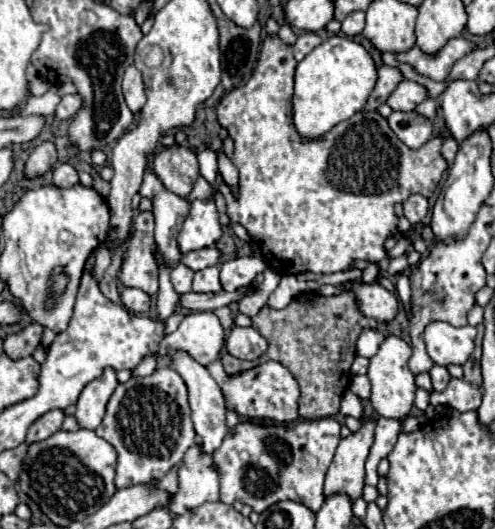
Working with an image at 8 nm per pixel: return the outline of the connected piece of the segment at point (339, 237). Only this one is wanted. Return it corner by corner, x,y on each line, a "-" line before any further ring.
268,35
262,43
260,59
250,81
232,89
218,105
218,121
230,137
234,137
232,163
240,171
240,199
232,197
224,181
218,187
226,199
230,221
240,223
248,231
248,235
258,243
266,265
278,275
346,271
354,259
376,263
384,259
384,241
394,233
394,205
406,201
414,193
430,197
448,169
448,163
440,155
442,137
434,137
424,147
412,151
392,133
388,121
380,113
358,111
320,139
294,139
294,69
296,59
292,55
292,45
284,45
278,35

